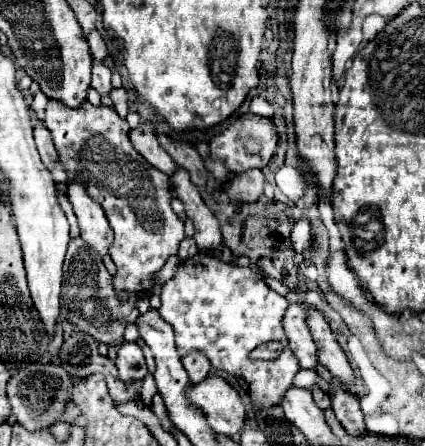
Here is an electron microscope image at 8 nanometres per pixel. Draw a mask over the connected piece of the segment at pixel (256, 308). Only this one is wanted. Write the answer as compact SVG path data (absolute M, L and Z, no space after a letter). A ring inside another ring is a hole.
M198 253L194 259L180 263L160 297L162 305L158 311L162 319L174 327L180 357L192 351L204 353L212 367L236 375L246 385L258 409L268 409L282 401L294 375L300 371L292 349L288 349L288 337L282 327L288 301L272 291L258 273L250 267L226 265L206 253ZM268 341L280 341L284 345L280 357L274 361L250 359L250 351Z

